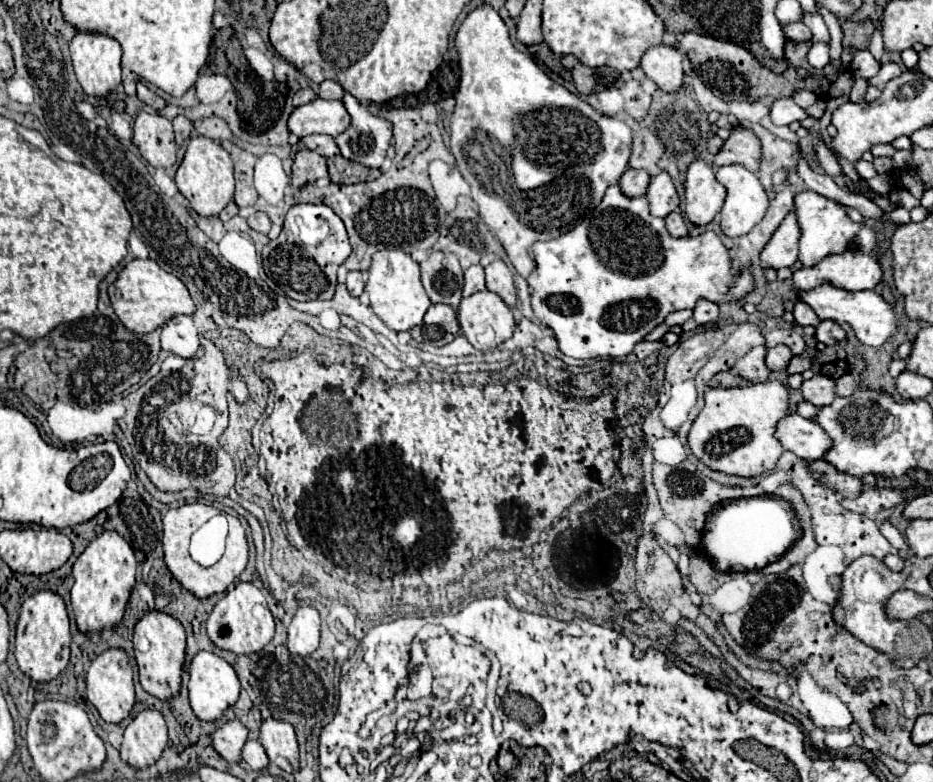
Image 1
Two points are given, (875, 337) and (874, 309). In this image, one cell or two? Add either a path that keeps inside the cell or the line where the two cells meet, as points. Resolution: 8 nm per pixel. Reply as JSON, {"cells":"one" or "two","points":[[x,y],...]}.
{"cells":"one","points":[[873,324]]}

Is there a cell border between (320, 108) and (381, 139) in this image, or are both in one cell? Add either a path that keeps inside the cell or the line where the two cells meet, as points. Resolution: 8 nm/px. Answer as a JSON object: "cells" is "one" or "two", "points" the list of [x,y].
{"cells":"two","points":[[334,136],[339,135],[339,133],[343,133],[343,131],[347,129],[350,123],[350,115],[347,110],[347,105],[345,105],[343,102]]}

